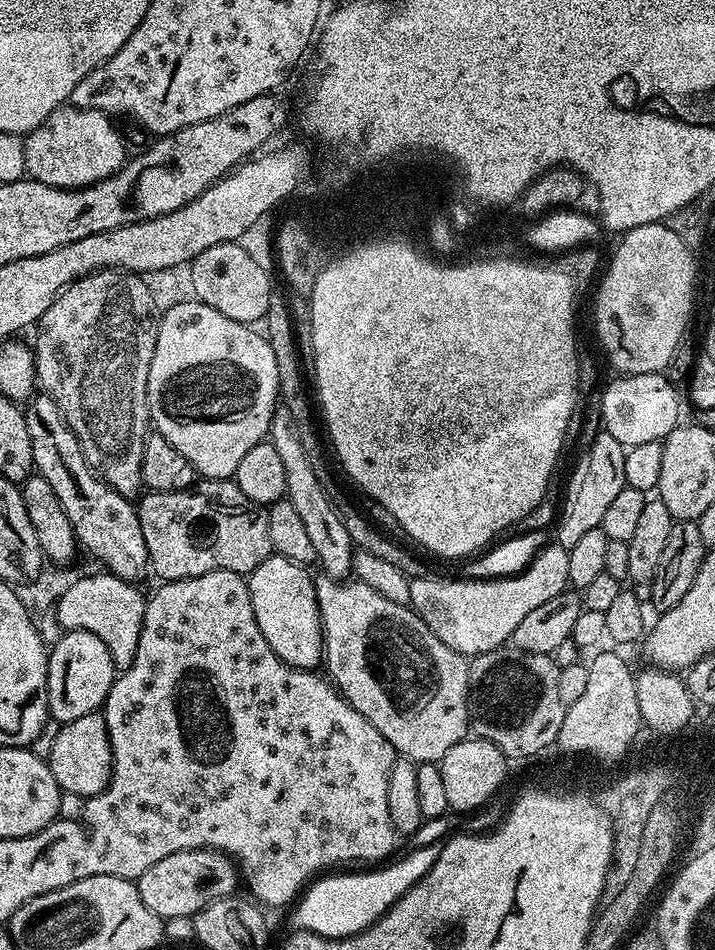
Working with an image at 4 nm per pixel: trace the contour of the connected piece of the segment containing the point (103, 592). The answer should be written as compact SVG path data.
M99 570L93 576L80 576L65 592L57 595L54 611L61 629L69 632L89 632L98 634L110 650L110 658L118 670L132 665L138 650L138 640L142 634L144 621L145 593L140 593L135 583L115 576L113 572Z

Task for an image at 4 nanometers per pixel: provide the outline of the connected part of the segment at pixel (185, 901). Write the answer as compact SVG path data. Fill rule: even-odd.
M195 848L170 854L170 858L162 858L162 862L154 862L154 866L150 866L135 885L142 902L146 902L156 916L195 917L208 904L233 895L237 891L236 880L238 884L238 868L233 857L212 848Z

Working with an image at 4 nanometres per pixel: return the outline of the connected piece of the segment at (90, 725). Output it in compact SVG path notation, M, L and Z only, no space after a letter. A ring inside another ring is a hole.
M100 712L86 714L74 722L63 725L52 740L52 749L46 752L48 769L54 774L61 793L79 798L97 796L108 786L112 777L112 747L106 722Z

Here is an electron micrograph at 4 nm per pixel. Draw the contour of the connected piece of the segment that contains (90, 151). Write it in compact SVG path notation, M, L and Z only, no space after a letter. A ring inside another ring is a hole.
M61 106L33 132L23 137L27 175L55 188L85 188L113 176L126 163L124 140L106 112Z

